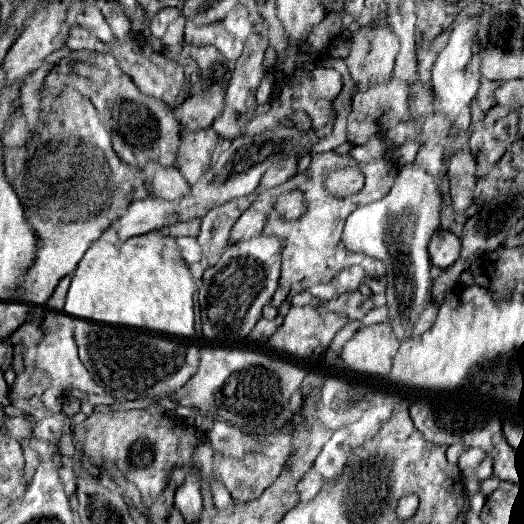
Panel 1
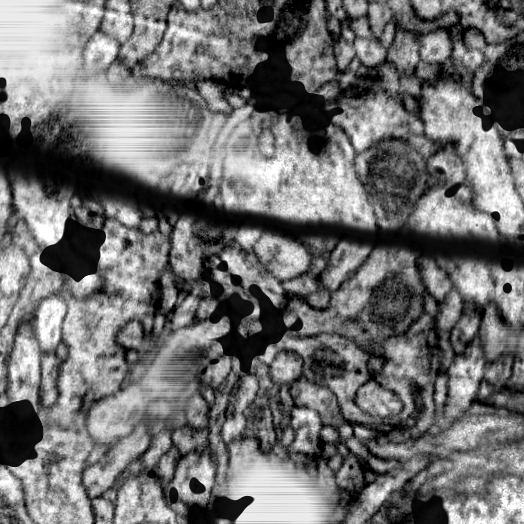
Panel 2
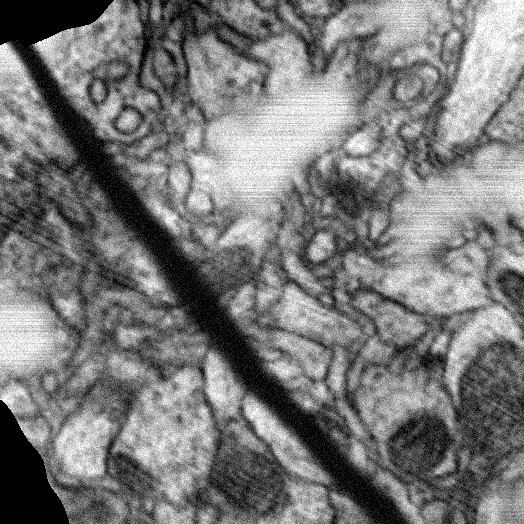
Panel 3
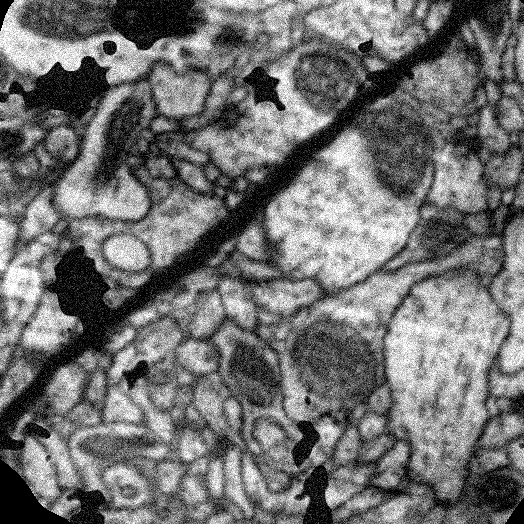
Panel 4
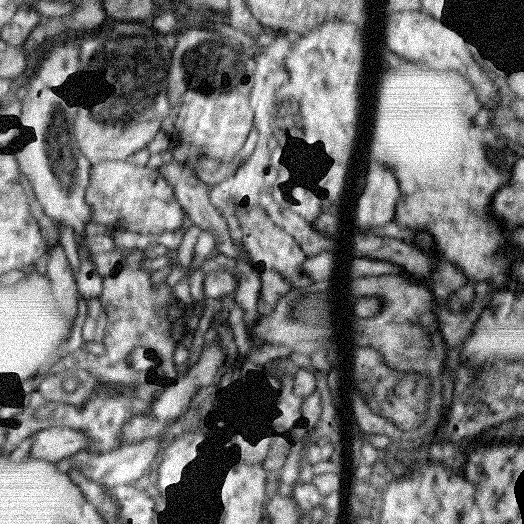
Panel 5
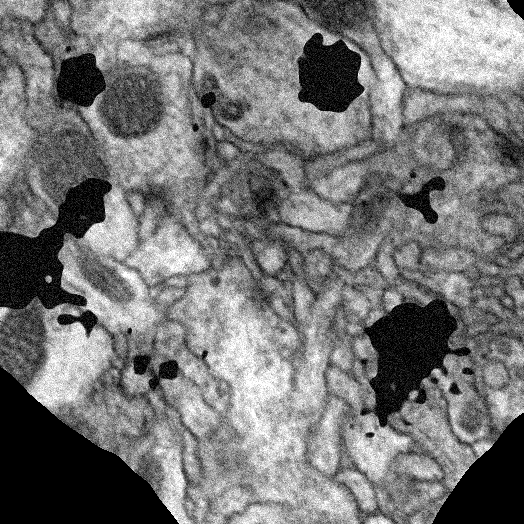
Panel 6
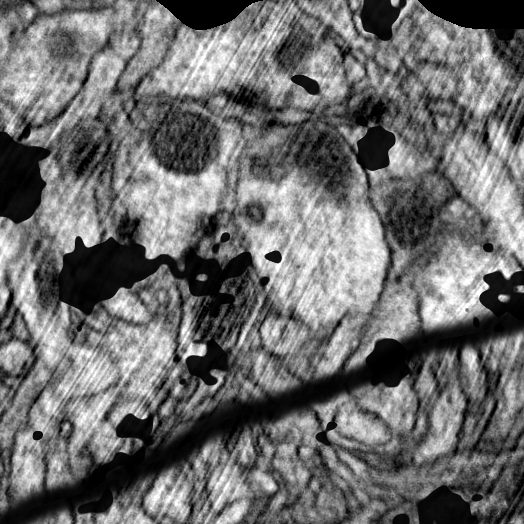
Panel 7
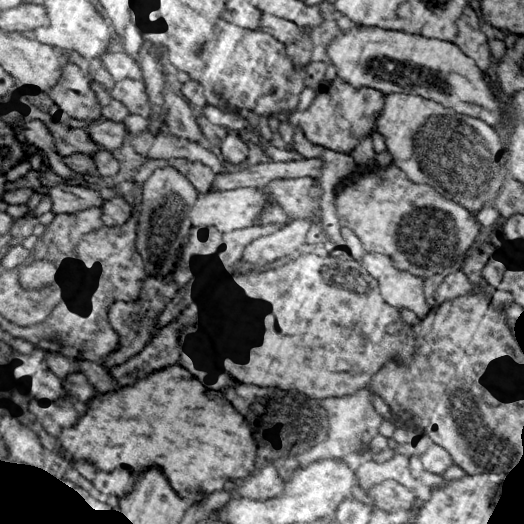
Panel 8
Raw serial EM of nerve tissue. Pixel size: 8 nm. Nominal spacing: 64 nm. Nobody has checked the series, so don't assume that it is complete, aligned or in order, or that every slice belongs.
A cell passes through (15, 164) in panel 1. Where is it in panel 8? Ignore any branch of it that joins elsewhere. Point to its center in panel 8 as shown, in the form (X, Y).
(161, 351)

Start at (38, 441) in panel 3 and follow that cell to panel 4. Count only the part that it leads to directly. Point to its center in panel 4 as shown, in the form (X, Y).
(499, 432)

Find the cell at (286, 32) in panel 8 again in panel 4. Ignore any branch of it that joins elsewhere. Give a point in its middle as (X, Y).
(39, 217)

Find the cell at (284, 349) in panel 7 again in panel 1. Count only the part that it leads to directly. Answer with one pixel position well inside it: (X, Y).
(190, 252)

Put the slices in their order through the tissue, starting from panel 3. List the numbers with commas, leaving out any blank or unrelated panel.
3, 5, 8, 6, 2, 7, 4, 1

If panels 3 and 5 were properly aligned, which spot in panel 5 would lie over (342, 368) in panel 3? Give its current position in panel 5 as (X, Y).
(252, 167)

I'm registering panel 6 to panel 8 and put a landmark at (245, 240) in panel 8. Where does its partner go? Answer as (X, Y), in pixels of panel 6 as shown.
(296, 174)

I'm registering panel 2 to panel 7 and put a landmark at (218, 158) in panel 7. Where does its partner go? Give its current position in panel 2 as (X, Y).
(207, 137)

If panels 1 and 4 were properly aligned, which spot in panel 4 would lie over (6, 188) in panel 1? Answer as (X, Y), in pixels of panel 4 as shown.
(393, 390)

